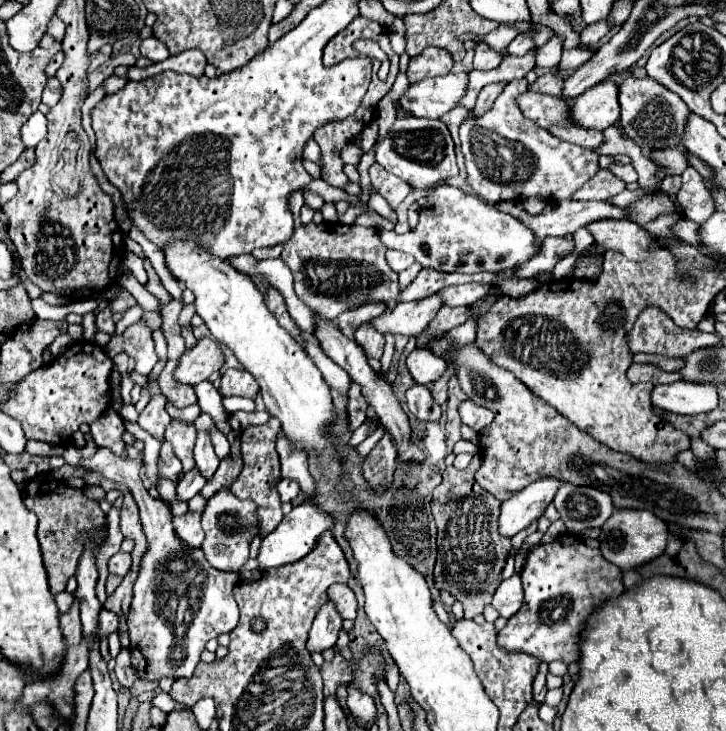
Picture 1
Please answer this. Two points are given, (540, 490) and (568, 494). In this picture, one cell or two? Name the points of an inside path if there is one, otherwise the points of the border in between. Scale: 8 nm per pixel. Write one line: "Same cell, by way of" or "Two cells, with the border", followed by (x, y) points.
Two cells, with the border (553, 503), (554, 496), (556, 495), (558, 488), (560, 488), (562, 484)

